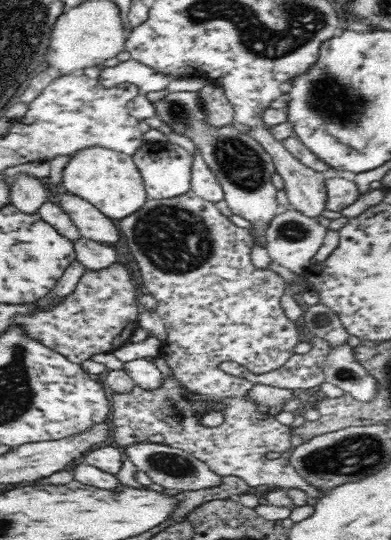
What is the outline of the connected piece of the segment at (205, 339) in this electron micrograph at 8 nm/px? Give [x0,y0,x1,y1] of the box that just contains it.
[109,190,328,501]

